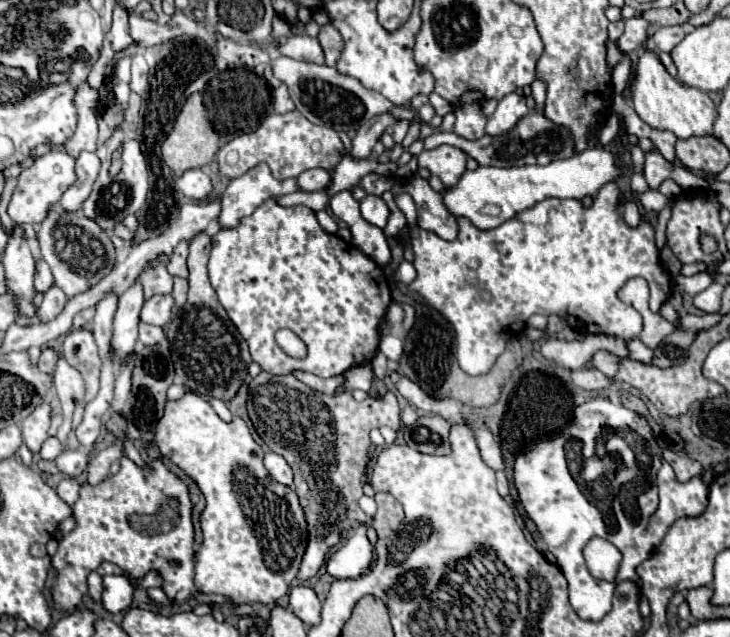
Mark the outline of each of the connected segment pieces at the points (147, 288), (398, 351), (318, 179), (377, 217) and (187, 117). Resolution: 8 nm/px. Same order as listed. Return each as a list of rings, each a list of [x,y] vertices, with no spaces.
[[[158,265],[154,269],[146,269],[142,275],[144,295],[152,297],[156,293],[172,293],[172,275],[166,271],[164,265]]]
[[[386,335],[380,339],[380,347],[378,347],[390,361],[398,361],[402,357],[402,341],[394,335]]]
[[[308,169],[308,173],[300,173],[298,185],[300,191],[318,191],[330,183],[330,171],[326,169]]]
[[[368,195],[368,197],[364,197],[364,201],[360,201],[360,213],[368,223],[372,223],[380,229],[386,227],[388,215],[390,215],[384,199],[376,197],[376,195]]]
[[[192,93],[188,97],[188,101],[184,103],[180,115],[176,117],[170,135],[162,143],[162,157],[164,157],[166,165],[178,177],[180,173],[184,173],[184,169],[202,167],[202,165],[210,163],[218,149],[220,149],[220,137],[214,131],[212,123],[208,121],[208,115],[206,115],[206,109],[204,109],[204,103],[202,103],[202,93]]]

